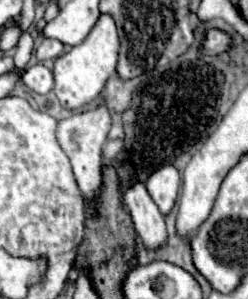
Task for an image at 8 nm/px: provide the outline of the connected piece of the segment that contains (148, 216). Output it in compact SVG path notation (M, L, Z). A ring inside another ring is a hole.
M144 185L130 187L130 191L126 191L124 199L130 209L134 229L138 233L138 237L142 239L144 247L148 251L158 251L158 249L166 247L168 231L166 231L164 215L158 211L158 207L154 207L154 201L150 199L146 187Z

